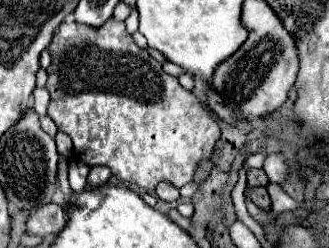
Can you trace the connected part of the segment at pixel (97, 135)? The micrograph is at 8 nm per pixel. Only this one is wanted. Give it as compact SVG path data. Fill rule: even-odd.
M111 17L101 27L89 27L81 23L61 23L49 45L51 65L47 69L47 89L51 103L47 115L57 123L59 131L73 139L75 157L89 167L105 165L121 181L131 181L137 187L153 193L159 181L169 181L175 187L183 187L193 181L193 173L201 159L209 159L213 147L221 135L217 121L201 101L185 91L177 77L163 71L145 49L141 49L125 29L125 21Z

